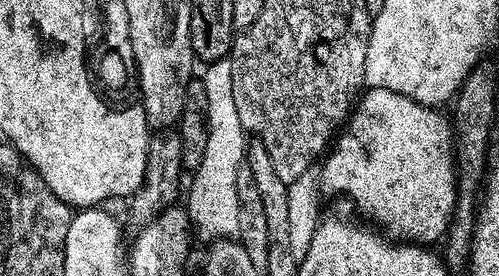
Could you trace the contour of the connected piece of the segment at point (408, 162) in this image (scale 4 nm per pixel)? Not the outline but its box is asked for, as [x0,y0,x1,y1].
[320,88,459,245]

